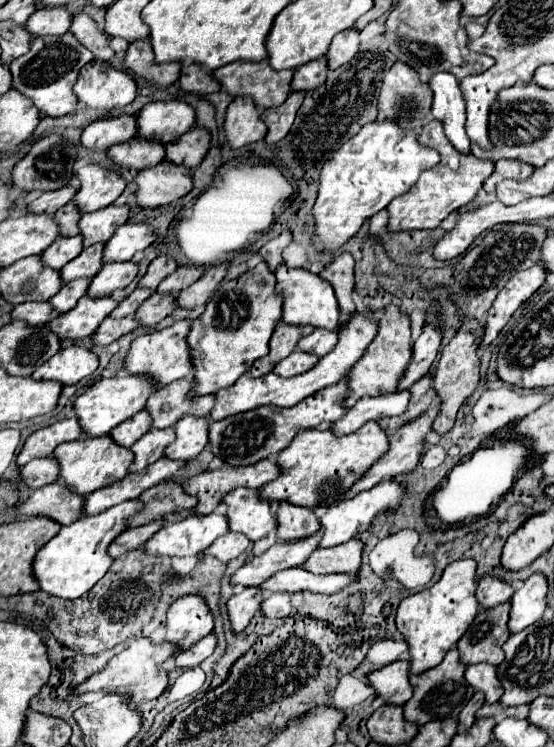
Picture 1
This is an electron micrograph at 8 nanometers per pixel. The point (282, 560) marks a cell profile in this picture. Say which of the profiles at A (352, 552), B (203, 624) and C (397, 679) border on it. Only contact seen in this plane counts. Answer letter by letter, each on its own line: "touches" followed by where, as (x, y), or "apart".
A: touches (309, 555)
B: apart
C: apart

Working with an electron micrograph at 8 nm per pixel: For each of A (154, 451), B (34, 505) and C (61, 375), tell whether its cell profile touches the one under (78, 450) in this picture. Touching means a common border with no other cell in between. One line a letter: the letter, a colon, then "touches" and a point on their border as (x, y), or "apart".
A: touches (131, 460)
B: touches (69, 488)
C: apart

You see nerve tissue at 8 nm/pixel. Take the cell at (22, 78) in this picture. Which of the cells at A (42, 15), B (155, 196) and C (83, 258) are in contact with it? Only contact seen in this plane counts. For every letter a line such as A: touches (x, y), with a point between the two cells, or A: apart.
A: touches (50, 35)
B: apart
C: apart

